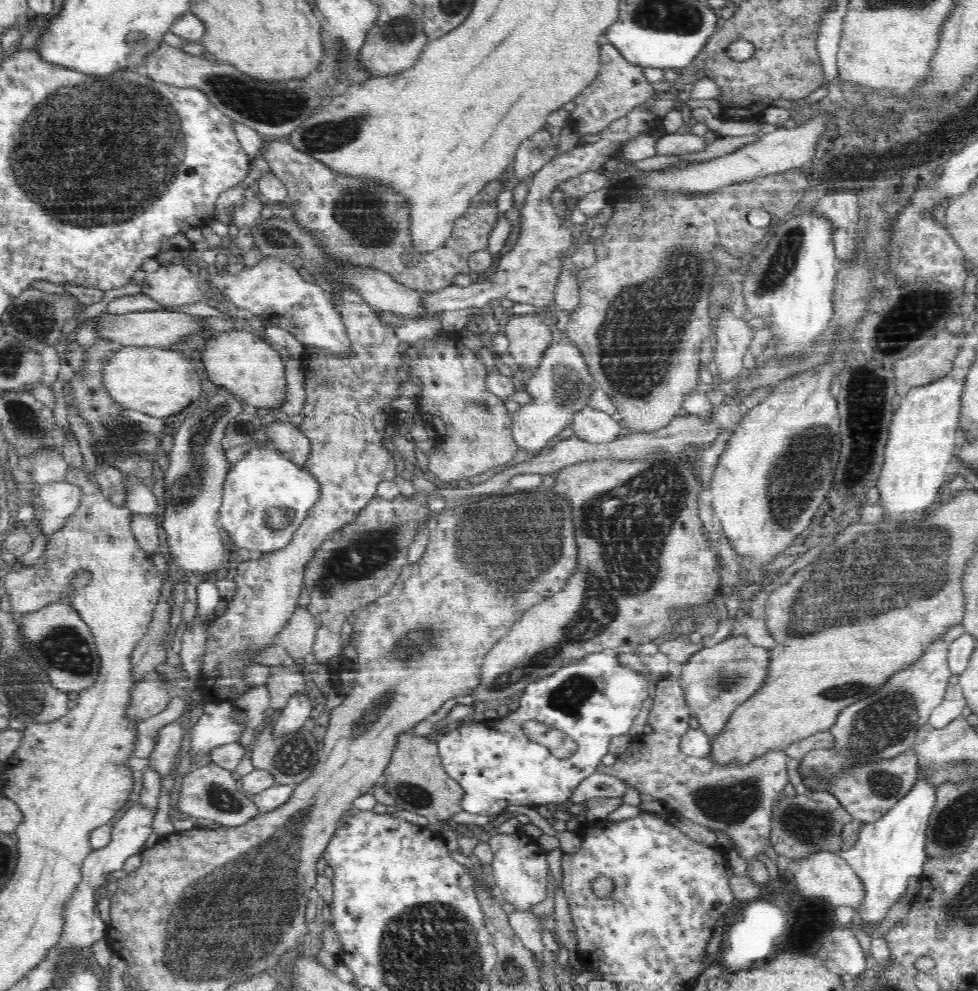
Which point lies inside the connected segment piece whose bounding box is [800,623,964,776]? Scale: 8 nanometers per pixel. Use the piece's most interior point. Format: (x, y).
(884, 725)

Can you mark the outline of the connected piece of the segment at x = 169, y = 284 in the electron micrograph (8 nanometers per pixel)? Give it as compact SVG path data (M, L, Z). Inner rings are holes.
M176 263L161 265L158 270L147 273L141 285L141 292L164 306L165 309L170 306L176 308L176 306L186 306L186 304L205 301L204 296L208 290L211 289L204 273L194 274L185 265L177 265Z

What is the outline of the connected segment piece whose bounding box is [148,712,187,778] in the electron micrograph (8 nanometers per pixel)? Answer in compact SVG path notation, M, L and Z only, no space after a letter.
M187 712L172 724L166 724L165 728L158 732L156 746L149 756L149 768L162 778L172 774L172 766L176 756L182 752L182 738L184 738L184 723L187 720Z

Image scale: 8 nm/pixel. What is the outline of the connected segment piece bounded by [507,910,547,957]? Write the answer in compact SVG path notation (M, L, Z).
M514 911L508 915L508 922L523 946L533 954L546 957L547 953L542 941L542 930L545 929L539 918L529 911Z

